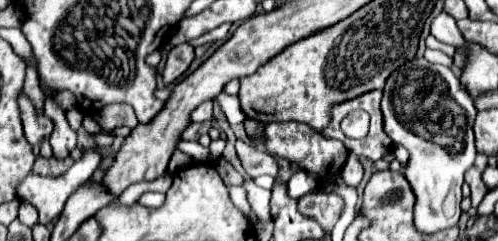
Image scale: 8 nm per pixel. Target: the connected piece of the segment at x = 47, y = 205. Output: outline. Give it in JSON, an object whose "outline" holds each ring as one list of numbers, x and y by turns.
{"outline":[[90,148,90,150,86,150,86,152,82,154,82,158,80,158,66,174,62,174,62,176,58,176,58,178,42,178,42,176,30,172,30,174,16,186,16,196,18,196,20,200,30,202,30,204,38,210,38,222,40,222,40,224,50,224,54,218,58,218,58,216,62,214,68,196,70,196,72,192,76,192,84,182,91,178,92,172,98,168,100,160,102,160,100,150,98,150,98,148]]}

